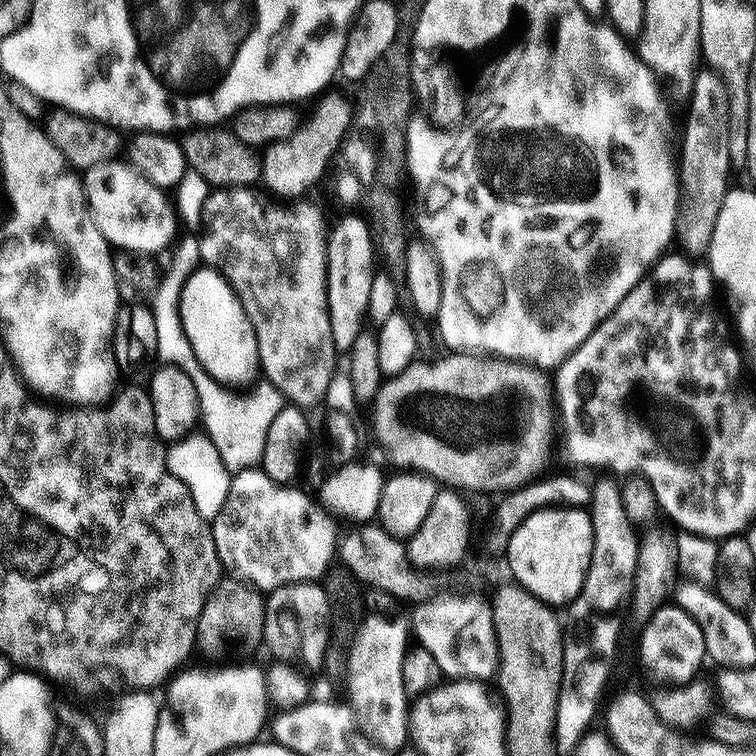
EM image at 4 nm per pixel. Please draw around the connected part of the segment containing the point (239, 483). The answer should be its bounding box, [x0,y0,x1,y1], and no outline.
[210,468,338,592]

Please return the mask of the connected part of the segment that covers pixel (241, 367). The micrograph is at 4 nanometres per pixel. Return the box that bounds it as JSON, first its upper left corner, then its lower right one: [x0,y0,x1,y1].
[180,266,260,386]

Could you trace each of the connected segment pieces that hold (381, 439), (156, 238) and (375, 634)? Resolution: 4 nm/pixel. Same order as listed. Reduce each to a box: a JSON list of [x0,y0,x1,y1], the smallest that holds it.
[[371,354,558,494],[83,159,178,254],[346,615,410,754]]

